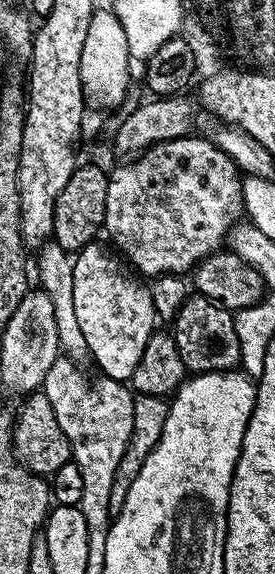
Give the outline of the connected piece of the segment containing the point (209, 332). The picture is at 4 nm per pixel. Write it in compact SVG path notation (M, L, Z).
M200 294L190 295L181 304L179 314L171 321L171 334L175 338L175 346L179 346L179 358L183 358L186 369L193 374L208 374L211 372L227 372L236 369L241 363L239 350L239 334L235 334L234 313L228 308L211 302Z

